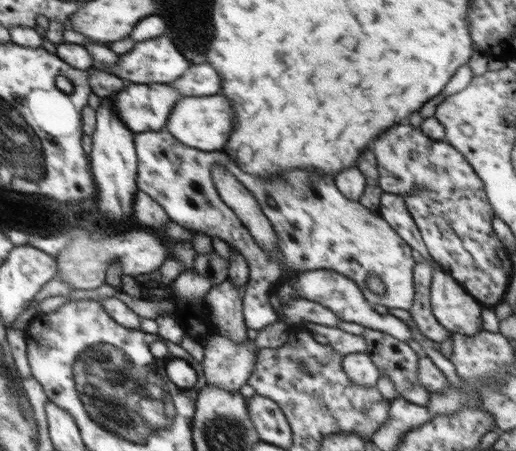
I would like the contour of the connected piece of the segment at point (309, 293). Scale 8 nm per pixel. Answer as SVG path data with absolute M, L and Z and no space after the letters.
M325 269L304 271L298 276L298 280L294 284L294 291L296 291L295 294L300 299L307 299L326 306L326 308L338 315L338 319L342 319L344 322L351 322L365 328L380 330L380 332L390 334L402 342L410 342L412 340L409 326L390 314L382 315L375 312L372 305L366 301L360 288L350 278L342 274Z

